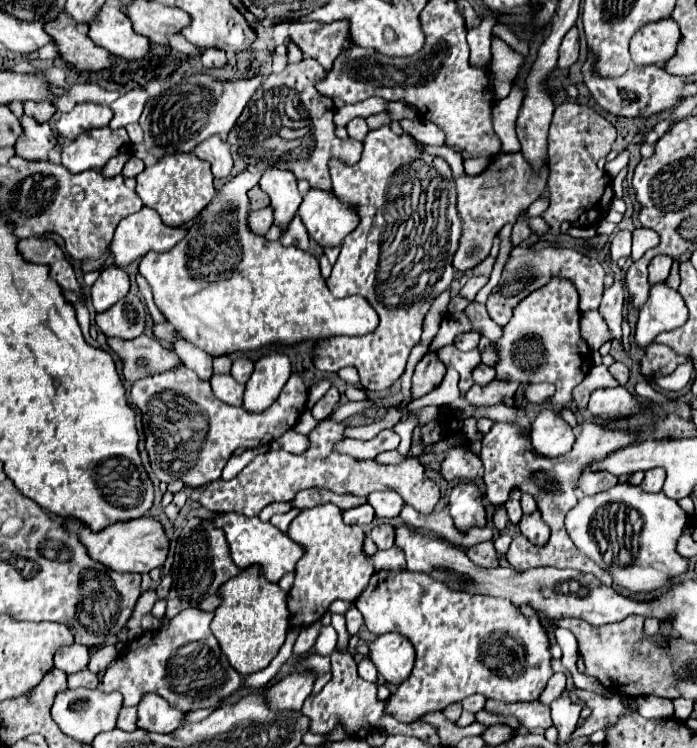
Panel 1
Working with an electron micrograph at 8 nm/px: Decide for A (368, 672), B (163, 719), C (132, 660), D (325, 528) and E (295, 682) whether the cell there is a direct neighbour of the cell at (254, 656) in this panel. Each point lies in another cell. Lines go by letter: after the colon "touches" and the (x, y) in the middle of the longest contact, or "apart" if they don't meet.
A: apart
B: apart
C: touches (221, 648)
D: touches (288, 611)
E: apart

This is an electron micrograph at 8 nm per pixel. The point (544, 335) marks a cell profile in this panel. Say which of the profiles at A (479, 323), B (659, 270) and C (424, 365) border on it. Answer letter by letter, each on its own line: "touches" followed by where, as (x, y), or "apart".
A: touches (501, 336)
B: apart
C: apart

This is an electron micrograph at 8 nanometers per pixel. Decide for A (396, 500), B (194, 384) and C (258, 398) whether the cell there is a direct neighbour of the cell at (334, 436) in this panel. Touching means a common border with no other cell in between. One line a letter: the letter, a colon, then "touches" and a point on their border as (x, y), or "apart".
A: touches (390, 490)
B: touches (207, 484)
C: apart

